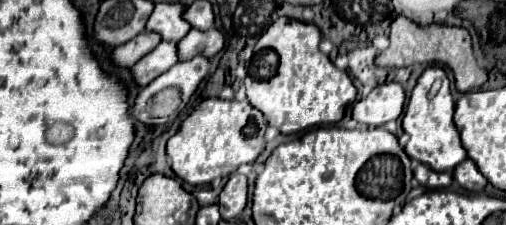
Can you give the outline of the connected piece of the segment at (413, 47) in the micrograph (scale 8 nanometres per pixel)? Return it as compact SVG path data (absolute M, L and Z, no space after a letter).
M399 16L391 22L389 40L391 40L391 46L375 58L377 66L401 68L401 66L411 66L411 64L419 64L419 62L445 64L453 70L459 92L469 92L469 90L481 88L487 82L487 70L477 66L477 60L475 60L473 48L471 48L471 36L465 28L443 26L443 24L415 26L415 22L411 22L409 18Z

